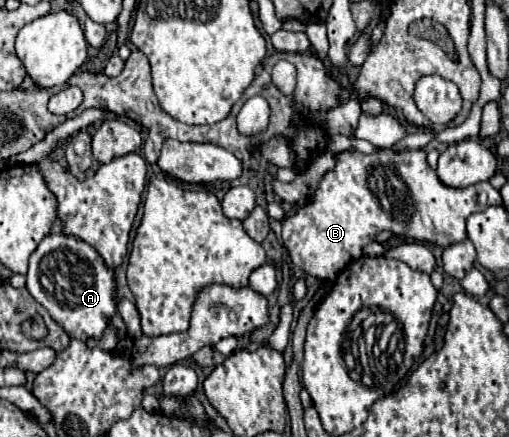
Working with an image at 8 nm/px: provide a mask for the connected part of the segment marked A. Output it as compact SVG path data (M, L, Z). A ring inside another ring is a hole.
M55 233L47 235L29 259L29 293L49 311L53 321L73 339L101 339L117 311L115 271L105 267L103 257L83 239Z

